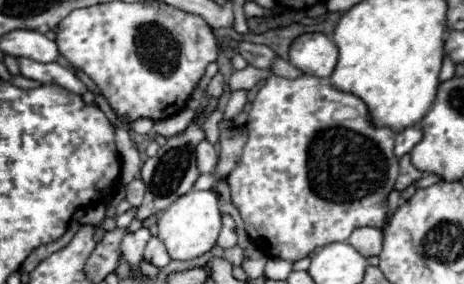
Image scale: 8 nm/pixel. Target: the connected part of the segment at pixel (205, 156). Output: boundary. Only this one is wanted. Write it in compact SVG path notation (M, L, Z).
M207 140L199 142L199 146L195 148L195 156L197 156L197 168L199 168L199 172L213 172L215 170L219 156L217 156L215 148Z

